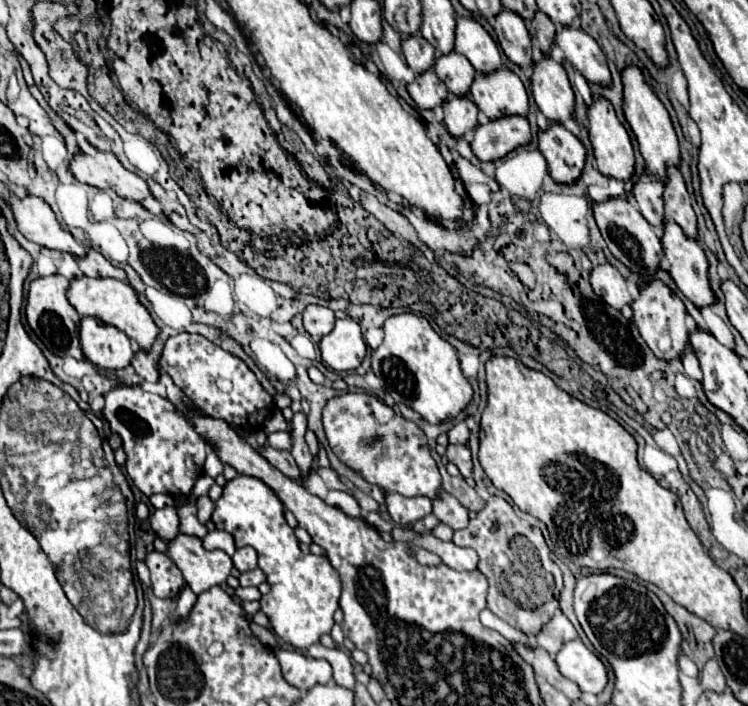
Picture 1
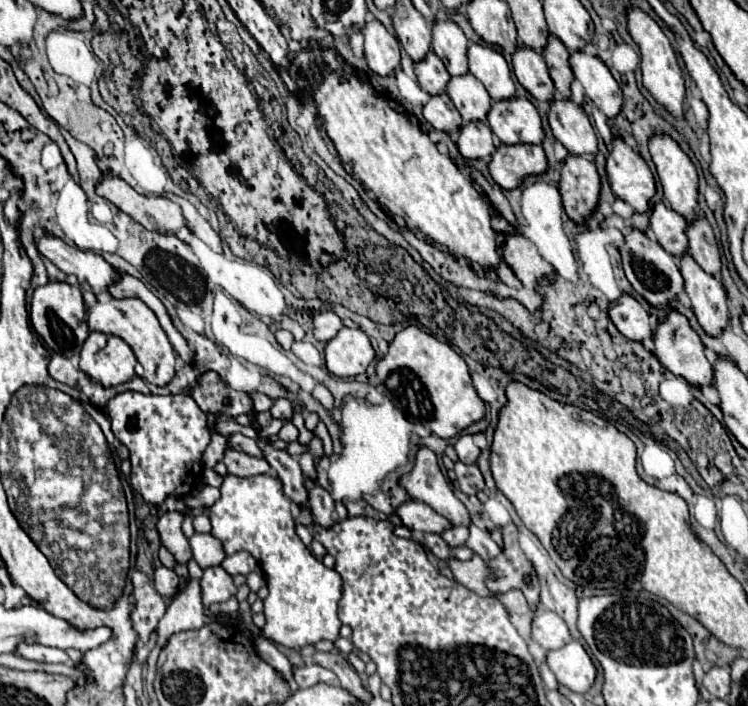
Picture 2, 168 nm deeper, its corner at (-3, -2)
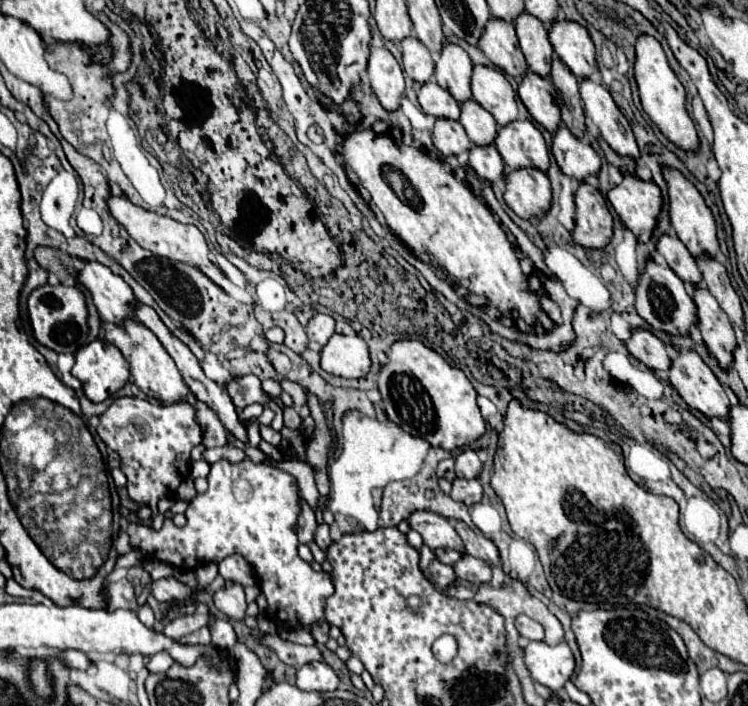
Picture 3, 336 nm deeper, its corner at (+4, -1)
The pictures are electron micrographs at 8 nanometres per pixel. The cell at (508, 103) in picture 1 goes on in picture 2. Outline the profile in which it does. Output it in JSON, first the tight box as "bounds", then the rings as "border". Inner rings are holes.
{"bounds":[487,96,545,144],"border":[[[521,96],[491,102],[487,122],[493,134],[507,144],[515,142],[541,144],[545,136],[537,108],[527,98]]]}

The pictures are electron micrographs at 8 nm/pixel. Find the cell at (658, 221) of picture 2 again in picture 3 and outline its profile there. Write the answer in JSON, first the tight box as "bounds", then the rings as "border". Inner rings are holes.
{"bounds":[658,235,702,285],"border":[[[662,235],[658,241],[658,253],[666,259],[670,269],[690,285],[702,283],[702,273],[698,271],[696,261],[692,261],[692,255],[688,249],[684,249],[684,243],[674,235]]]}

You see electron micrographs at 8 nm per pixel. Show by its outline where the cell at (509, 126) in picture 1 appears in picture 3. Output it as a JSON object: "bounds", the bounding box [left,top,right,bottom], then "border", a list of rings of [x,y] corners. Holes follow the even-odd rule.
{"bounds":[504,169,552,219],"border":[[[518,169],[506,173],[504,201],[522,219],[540,219],[550,211],[552,189],[550,181],[538,169]]]}

